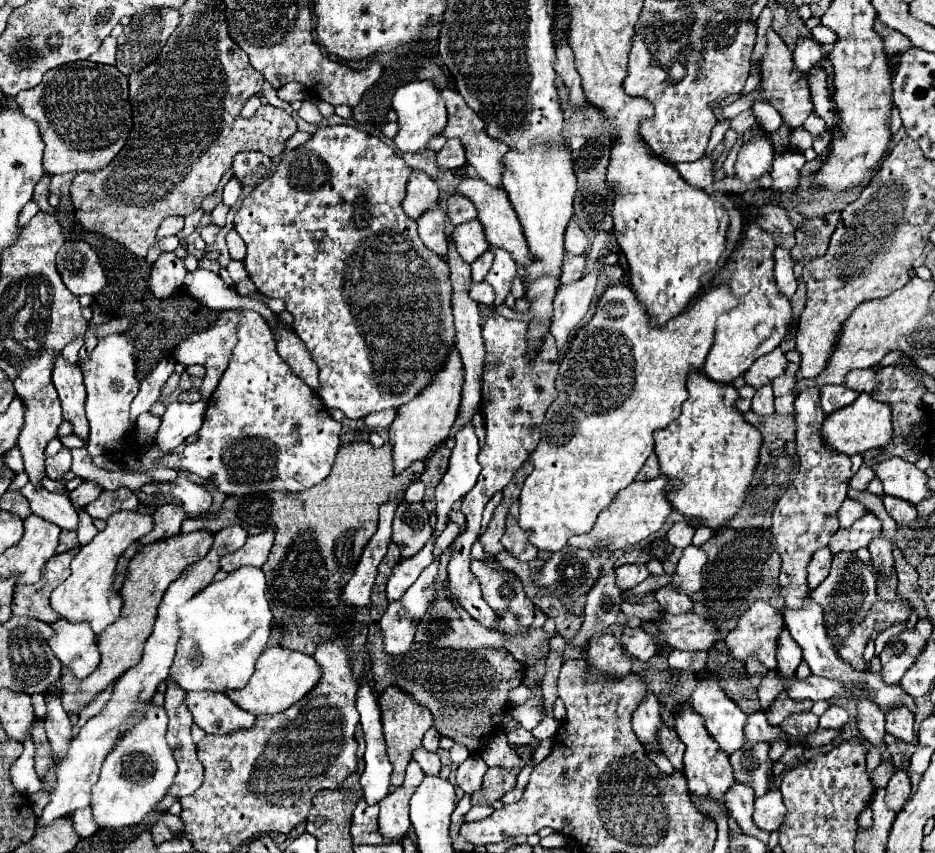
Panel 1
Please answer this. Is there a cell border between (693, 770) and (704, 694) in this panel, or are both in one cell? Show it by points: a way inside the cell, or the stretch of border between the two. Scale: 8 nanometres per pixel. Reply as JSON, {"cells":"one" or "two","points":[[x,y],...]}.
{"cells":"two","points":[[689,701],[692,708],[703,718],[704,726],[708,730],[708,734],[716,740],[717,747],[720,747],[722,752],[729,755]]}

